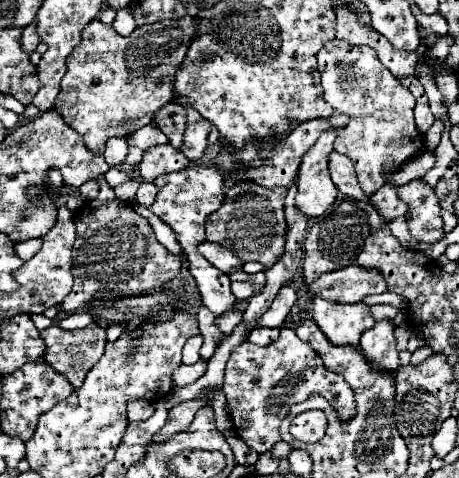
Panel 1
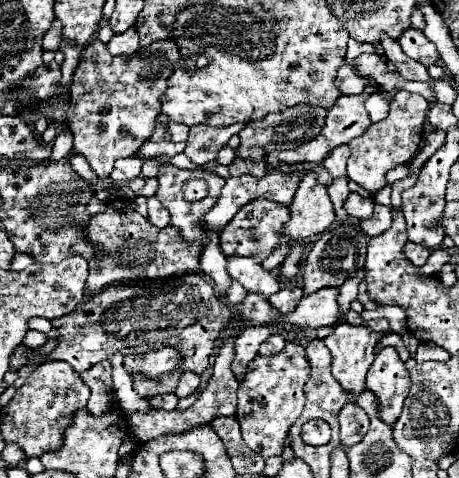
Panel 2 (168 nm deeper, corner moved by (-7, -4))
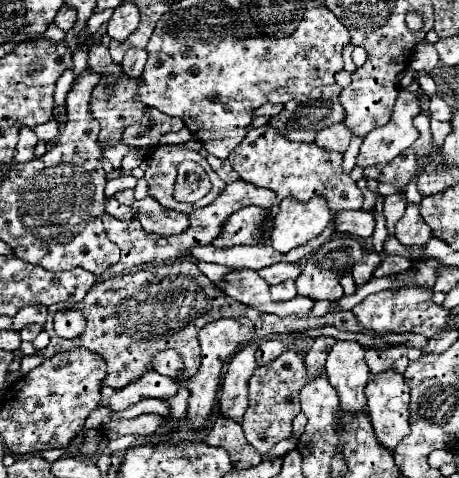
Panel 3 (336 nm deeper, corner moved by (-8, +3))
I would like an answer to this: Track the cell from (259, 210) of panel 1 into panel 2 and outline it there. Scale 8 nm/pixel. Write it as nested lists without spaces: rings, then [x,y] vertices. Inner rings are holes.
[[[253,200],[245,204],[235,218],[225,226],[219,236],[219,248],[223,248],[225,256],[251,256],[261,262],[283,236],[283,224],[289,220],[289,208],[269,202],[269,200]]]

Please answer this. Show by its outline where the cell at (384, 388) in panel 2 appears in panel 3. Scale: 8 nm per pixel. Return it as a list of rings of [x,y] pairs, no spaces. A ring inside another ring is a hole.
[[[386,369],[382,373],[372,375],[370,381],[368,381],[368,385],[366,385],[366,399],[368,399],[370,421],[374,425],[374,431],[376,431],[378,441],[384,447],[394,449],[402,441],[402,437],[406,437],[410,433],[410,425],[408,425],[410,387],[408,387],[404,375],[398,373],[396,369]]]

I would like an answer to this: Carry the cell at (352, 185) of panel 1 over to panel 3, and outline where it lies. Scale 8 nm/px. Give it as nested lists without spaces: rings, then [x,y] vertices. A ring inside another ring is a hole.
[[[340,123],[340,125],[332,125],[328,129],[322,129],[316,135],[316,141],[314,143],[320,149],[344,153],[348,149],[348,145],[350,145],[350,137],[352,137],[352,133],[348,133],[348,129],[344,129],[344,123]]]

